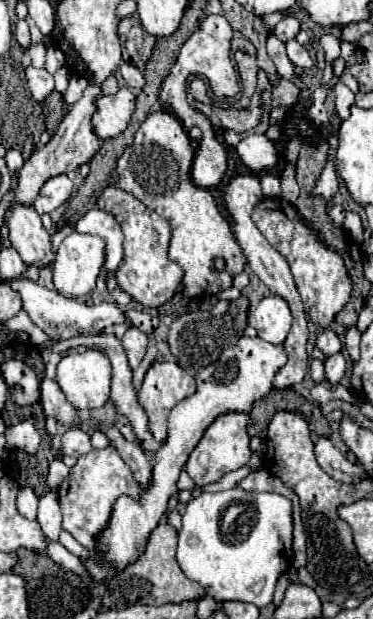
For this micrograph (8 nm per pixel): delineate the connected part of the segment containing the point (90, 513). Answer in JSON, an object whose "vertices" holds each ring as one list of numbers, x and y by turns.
{"vertices":[[113,445,105,449,91,449,87,455,81,455,77,459,77,465,71,467,69,471,69,489,61,503,61,513,63,513,63,529,69,531,91,555,99,557,97,549,97,537,101,531,109,525,109,515,113,513,113,503,121,495,133,495,137,499,139,495,139,485,133,479,131,469,125,465,121,455]]}

